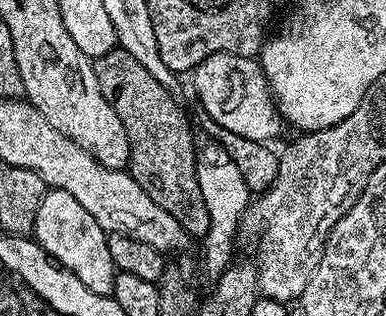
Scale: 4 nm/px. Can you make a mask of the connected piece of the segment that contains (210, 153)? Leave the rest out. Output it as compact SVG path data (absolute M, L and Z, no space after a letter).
M202 134L195 137L195 165L197 166L197 186L201 186L201 198L205 198L205 210L209 210L209 230L202 237L203 264L218 278L226 268L231 267L237 245L239 224L243 220L253 199L250 186L241 178L241 170L237 170L237 162L229 158L229 154L216 140Z

